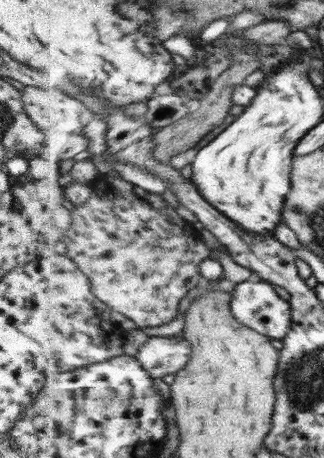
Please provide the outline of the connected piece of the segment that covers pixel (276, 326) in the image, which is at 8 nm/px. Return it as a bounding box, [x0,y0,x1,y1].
[232,277,292,341]

